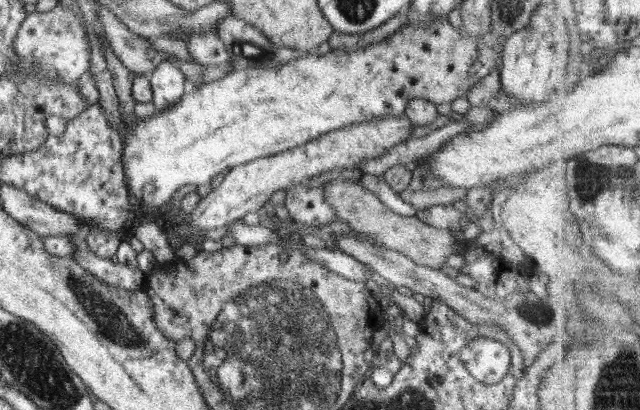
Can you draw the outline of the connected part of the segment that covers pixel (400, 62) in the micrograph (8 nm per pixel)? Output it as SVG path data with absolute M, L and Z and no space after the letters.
M435 17L426 27L411 27L411 25L401 26L378 43L369 43L364 47L355 48L350 52L336 49L329 50L325 54L322 54L322 56L317 56L313 51L308 51L302 53L296 59L288 63L283 63L278 67L268 67L266 69L262 69L261 67L243 67L238 70L232 69L226 76L198 86L198 89L194 90L188 88L182 97L174 102L172 107L168 107L168 109L164 109L164 111L155 111L150 119L137 119L132 123L125 124L124 130L121 133L122 149L120 154L120 165L128 193L130 193L134 199L140 199L140 201L146 203L146 205L164 208L173 202L172 195L174 195L174 192L178 191L182 185L197 186L204 185L204 183L208 182L215 183L216 179L221 174L235 165L270 157L282 151L300 147L300 145L304 145L308 143L308 141L318 139L318 137L320 137L319 135L327 131L342 129L342 127L350 127L350 125L356 125L356 123L372 123L374 119L380 119L380 117L400 117L400 115L404 114L404 109L406 109L406 105L408 105L408 100L410 99L424 99L434 106L440 104L448 105L454 101L454 99L460 99L462 95L466 95L466 93L476 85L476 81L482 81L482 79L493 70L491 56L493 56L494 59L500 58L501 45L505 39L506 35L494 35L491 32L491 28L489 28L489 31L484 32L484 35L476 37L471 41L471 38L463 28L452 28L446 17L445 19Z

